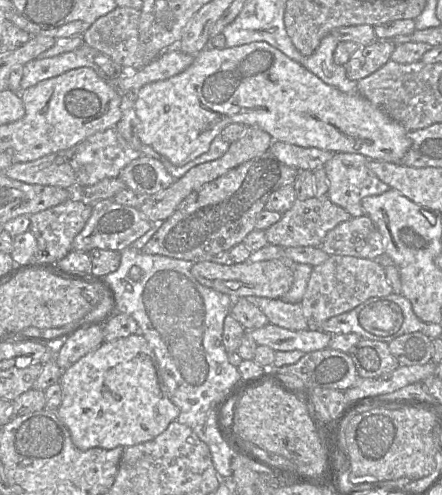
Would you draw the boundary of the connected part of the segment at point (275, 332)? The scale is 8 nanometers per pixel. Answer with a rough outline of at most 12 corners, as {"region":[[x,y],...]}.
{"region":[[268,323],[247,330],[257,345],[310,353],[328,348],[332,334]]}

